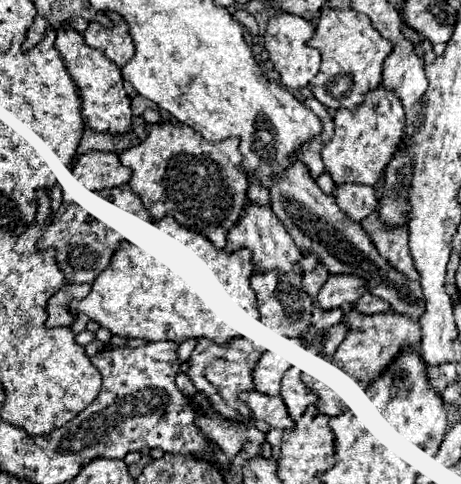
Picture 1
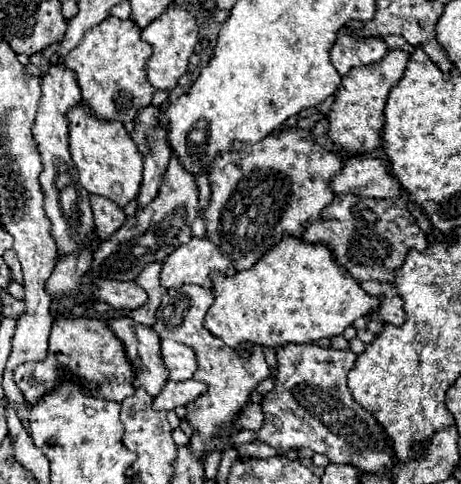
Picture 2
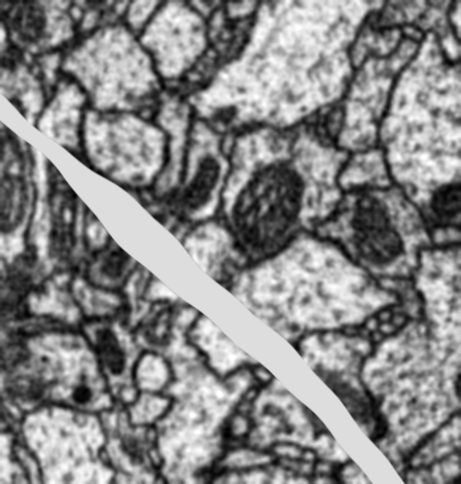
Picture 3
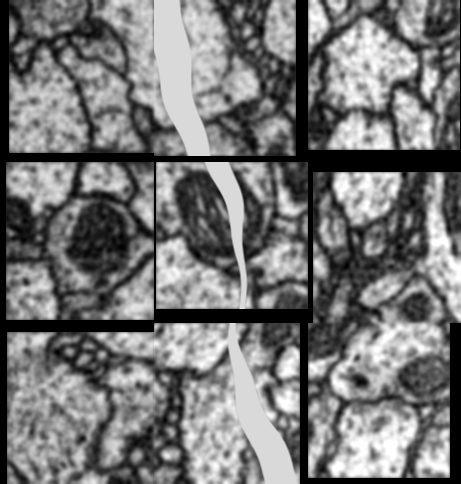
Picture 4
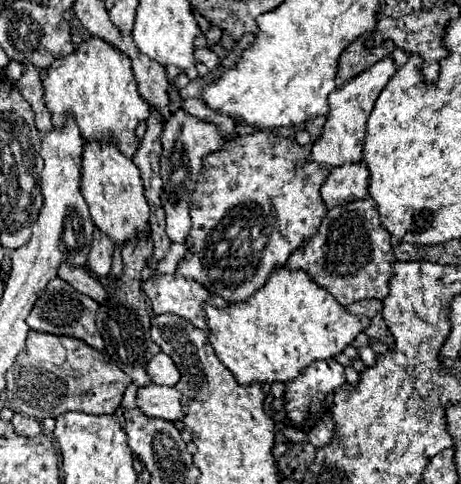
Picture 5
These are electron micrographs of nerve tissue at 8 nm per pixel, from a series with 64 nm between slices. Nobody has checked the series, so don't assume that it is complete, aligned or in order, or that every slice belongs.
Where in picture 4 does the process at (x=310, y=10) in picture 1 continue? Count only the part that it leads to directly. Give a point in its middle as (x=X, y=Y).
(x=336, y=1)

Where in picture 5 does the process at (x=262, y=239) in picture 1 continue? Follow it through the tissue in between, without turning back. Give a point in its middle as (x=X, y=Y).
(x=169, y=295)

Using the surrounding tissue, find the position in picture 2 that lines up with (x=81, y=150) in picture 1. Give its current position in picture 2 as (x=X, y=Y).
(x=392, y=159)

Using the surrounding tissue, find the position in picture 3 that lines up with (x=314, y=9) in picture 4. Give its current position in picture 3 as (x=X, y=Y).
(x=155, y=25)

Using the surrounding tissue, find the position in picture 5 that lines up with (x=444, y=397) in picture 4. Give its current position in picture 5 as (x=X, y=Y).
(x=25, y=407)

